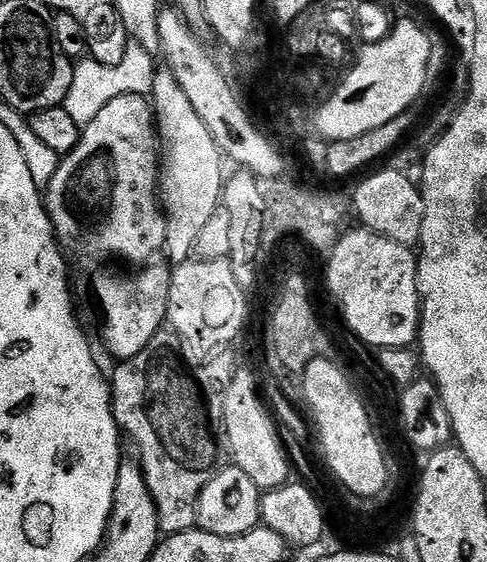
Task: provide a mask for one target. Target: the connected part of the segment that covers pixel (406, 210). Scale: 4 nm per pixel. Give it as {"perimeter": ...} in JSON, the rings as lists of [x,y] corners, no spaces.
{"perimeter":[[[384,169],[374,175],[366,174],[357,192],[353,195],[353,207],[368,230],[379,233],[404,247],[416,248],[421,242],[423,217],[425,216],[425,198],[421,195],[420,186],[413,183],[403,171]]]}

